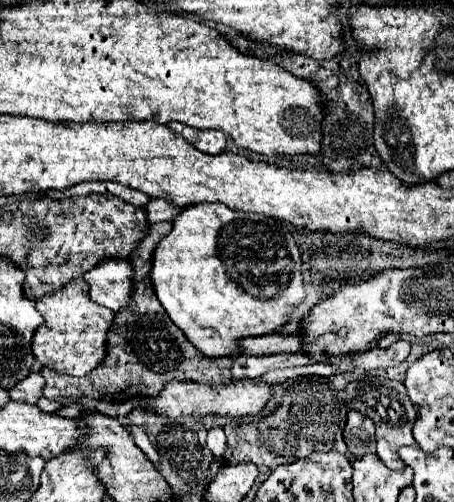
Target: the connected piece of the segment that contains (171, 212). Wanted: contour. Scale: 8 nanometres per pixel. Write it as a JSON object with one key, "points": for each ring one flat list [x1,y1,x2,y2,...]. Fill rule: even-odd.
{"points":[[151,200,151,204,145,210,149,216,149,222,155,224,155,222,163,222,163,220,171,222,183,208,175,206,173,202,167,202,167,200]]}

